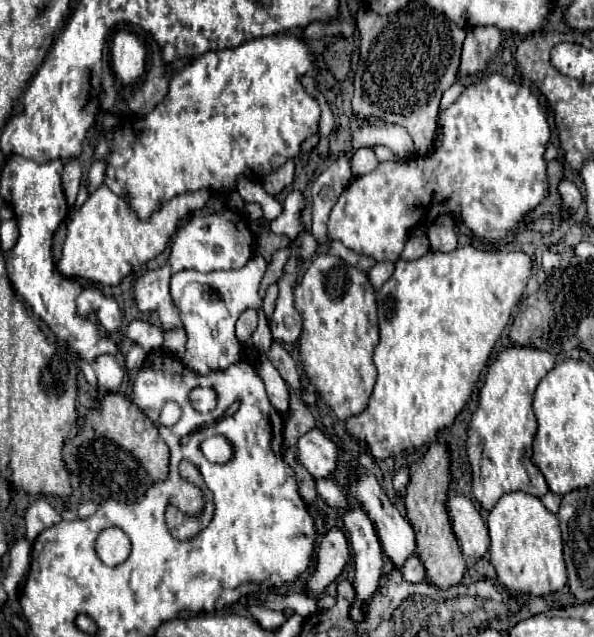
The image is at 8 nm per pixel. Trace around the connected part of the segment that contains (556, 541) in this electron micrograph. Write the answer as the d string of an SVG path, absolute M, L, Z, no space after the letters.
M515 491L503 495L491 509L489 517L489 559L497 571L497 579L511 591L553 595L567 585L567 569L563 561L563 543L557 517L543 503L527 493Z

